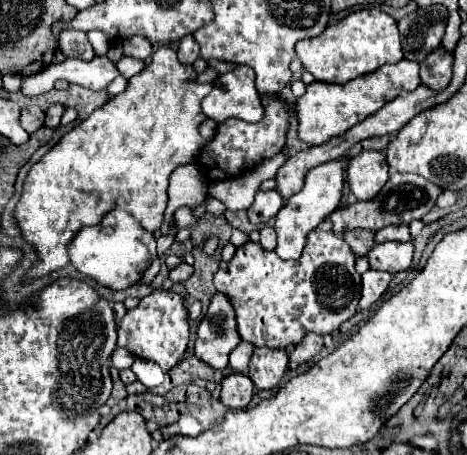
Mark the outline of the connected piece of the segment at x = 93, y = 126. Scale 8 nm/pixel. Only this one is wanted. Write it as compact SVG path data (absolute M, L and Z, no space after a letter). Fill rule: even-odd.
M168 46L158 48L152 54L152 62L136 76L128 80L128 88L112 96L104 106L94 110L86 120L76 124L70 132L66 132L60 142L44 154L28 172L24 180L22 198L14 208L14 218L18 222L22 238L34 248L38 262L34 268L26 272L24 284L30 280L38 280L50 276L52 272L70 264L68 246L74 236L90 226L98 224L110 210L122 208L130 212L144 230L156 232L164 220L164 210L168 204L168 178L174 168L194 162L200 148L206 144L198 132L200 122L206 118L200 102L212 90L212 84L194 82L196 72L192 66L182 66L176 58L176 52ZM194 102L194 118L186 118L190 114Z

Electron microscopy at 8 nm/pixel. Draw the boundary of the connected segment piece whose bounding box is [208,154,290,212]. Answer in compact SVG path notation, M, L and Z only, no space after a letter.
M276 154L270 160L264 160L258 168L238 176L238 178L230 178L230 180L222 180L222 182L214 182L210 184L210 194L214 198L218 198L228 210L232 212L240 212L240 210L248 210L250 204L254 202L254 194L258 192L260 184L268 178L274 178L278 168L288 160L288 154Z

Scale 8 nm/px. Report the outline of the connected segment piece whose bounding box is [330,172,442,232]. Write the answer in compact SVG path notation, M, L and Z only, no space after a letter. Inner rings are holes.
M392 172L392 176L388 178L388 182L384 184L384 188L378 192L376 198L334 210L330 214L332 232L346 232L346 230L354 230L354 228L378 232L378 230L382 230L382 226L408 226L412 220L420 220L424 214L428 214L434 208L440 192L442 190L438 186L434 186L432 182L428 182L416 174Z

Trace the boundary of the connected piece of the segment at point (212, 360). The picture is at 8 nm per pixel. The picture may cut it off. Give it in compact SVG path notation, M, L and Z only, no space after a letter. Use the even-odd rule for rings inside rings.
M216 294L198 326L196 356L214 370L228 368L228 354L242 342L238 338L234 310L224 294Z

